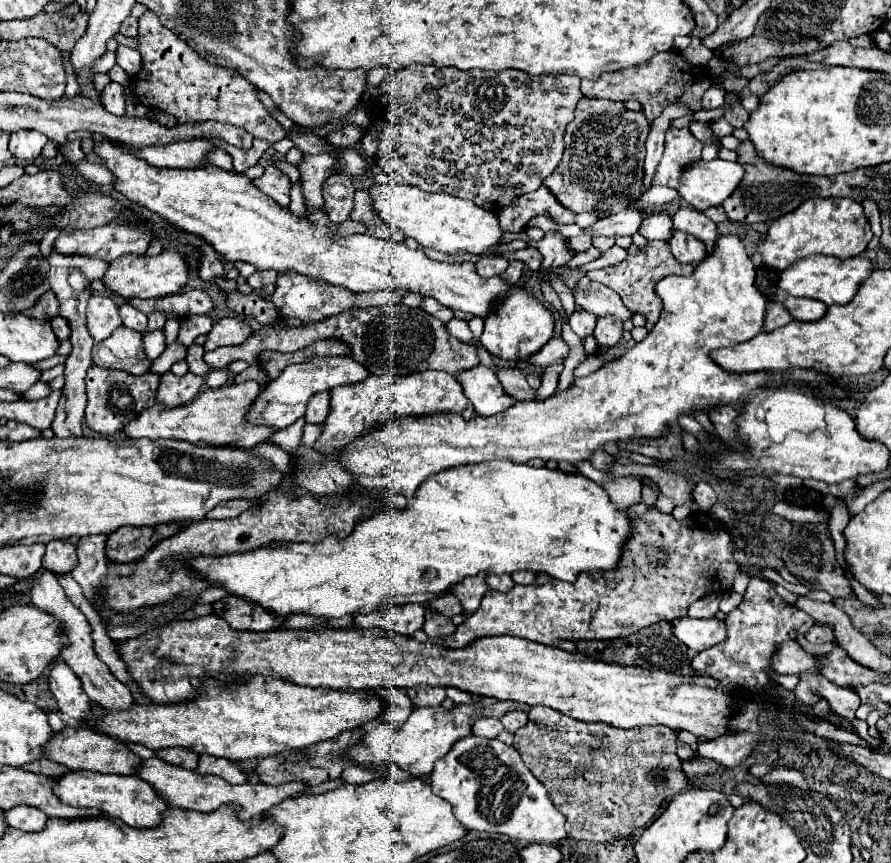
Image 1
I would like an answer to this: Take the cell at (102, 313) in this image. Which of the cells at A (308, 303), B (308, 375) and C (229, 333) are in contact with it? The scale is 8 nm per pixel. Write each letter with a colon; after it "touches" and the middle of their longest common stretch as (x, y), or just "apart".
A: apart
B: apart
C: apart

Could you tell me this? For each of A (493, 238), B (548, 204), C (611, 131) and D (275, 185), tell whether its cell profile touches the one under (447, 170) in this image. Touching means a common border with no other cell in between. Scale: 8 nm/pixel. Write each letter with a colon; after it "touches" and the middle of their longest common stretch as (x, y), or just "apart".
A: touches (446, 193)
B: touches (517, 197)
C: touches (564, 143)
D: apart

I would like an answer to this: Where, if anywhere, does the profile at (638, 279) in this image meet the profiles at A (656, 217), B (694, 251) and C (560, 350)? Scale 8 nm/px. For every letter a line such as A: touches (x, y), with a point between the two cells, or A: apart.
A: touches (658, 239)
B: touches (674, 256)
C: apart

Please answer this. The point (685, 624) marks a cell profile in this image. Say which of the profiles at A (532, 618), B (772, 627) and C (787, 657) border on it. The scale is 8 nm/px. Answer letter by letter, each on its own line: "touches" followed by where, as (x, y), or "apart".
A: touches (677, 618)
B: touches (720, 642)
C: apart

